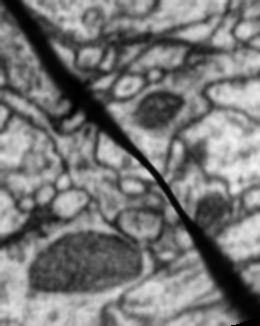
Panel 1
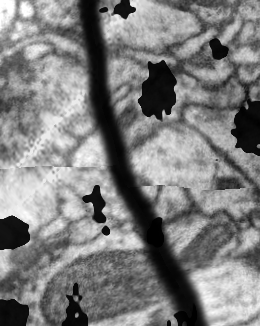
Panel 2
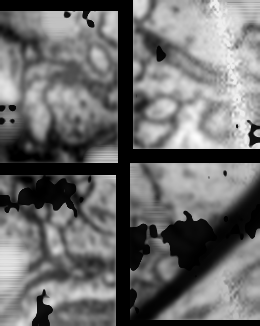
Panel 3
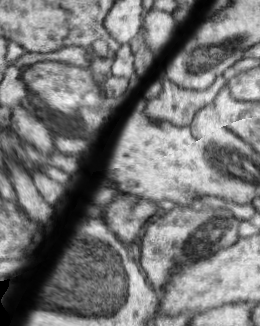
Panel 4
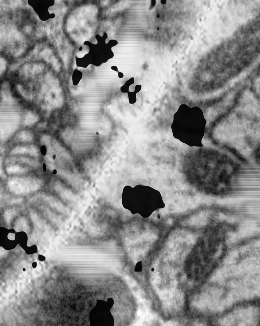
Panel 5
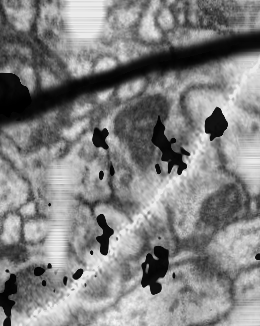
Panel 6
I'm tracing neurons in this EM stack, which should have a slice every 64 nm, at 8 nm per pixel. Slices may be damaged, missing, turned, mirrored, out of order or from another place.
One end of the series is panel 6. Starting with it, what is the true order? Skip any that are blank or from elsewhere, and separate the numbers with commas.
6, 1, 2, 3, 4, 5

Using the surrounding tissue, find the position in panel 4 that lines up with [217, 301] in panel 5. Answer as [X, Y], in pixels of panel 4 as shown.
[214, 289]

